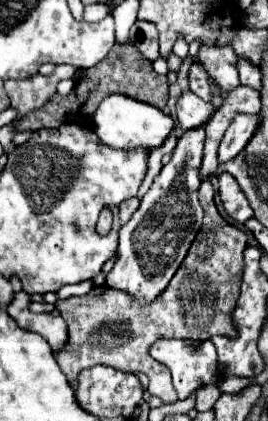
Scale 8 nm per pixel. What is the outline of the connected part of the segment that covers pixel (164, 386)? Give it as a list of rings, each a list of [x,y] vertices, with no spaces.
[[[203,180],[199,188],[199,202],[205,210],[203,228],[191,244],[181,268],[171,278],[171,284],[153,300],[153,304],[139,304],[139,300],[127,296],[127,292],[117,292],[107,286],[95,286],[85,296],[71,296],[55,302],[69,332],[67,346],[63,346],[63,352],[55,352],[55,360],[71,386],[75,386],[81,370],[105,364],[123,372],[147,374],[149,394],[159,396],[165,404],[173,404],[177,402],[177,396],[171,384],[171,374],[167,367],[147,356],[151,344],[159,338],[209,340],[217,334],[235,336],[233,324],[229,324],[229,312],[239,298],[247,236],[241,228],[231,226],[221,218],[213,196],[211,182]]]

